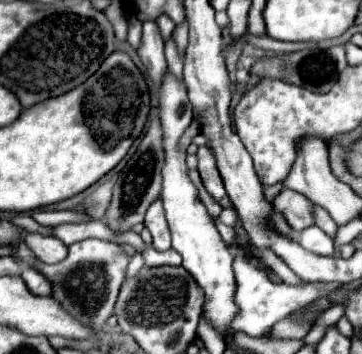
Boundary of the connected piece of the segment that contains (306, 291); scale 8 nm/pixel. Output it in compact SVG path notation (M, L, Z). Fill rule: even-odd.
M242 256L234 258L234 274L238 282L236 302L240 306L240 314L232 324L232 332L242 330L250 336L266 334L278 320L286 318L290 312L304 307L312 301L326 297L328 292L340 288L338 283L309 283L302 286L288 286L288 284L272 284L260 268L252 268Z

